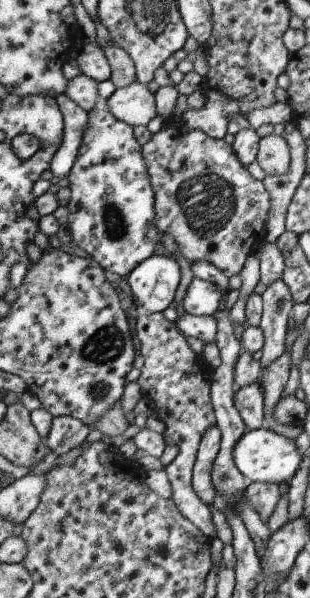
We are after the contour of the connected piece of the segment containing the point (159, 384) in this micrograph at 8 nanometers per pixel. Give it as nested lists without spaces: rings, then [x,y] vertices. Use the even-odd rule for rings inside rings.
[[[162,313],[141,316],[135,324],[135,334],[141,341],[137,344],[137,354],[141,354],[145,362],[137,380],[142,397],[155,404],[155,417],[165,423],[165,443],[175,444],[179,448],[175,460],[163,470],[172,487],[172,500],[186,520],[195,524],[209,539],[216,539],[218,537],[211,510],[199,499],[192,486],[192,470],[201,438],[207,428],[216,426],[210,398],[210,376],[213,370],[202,361],[201,355],[191,350],[189,342],[176,324],[169,322]]]

